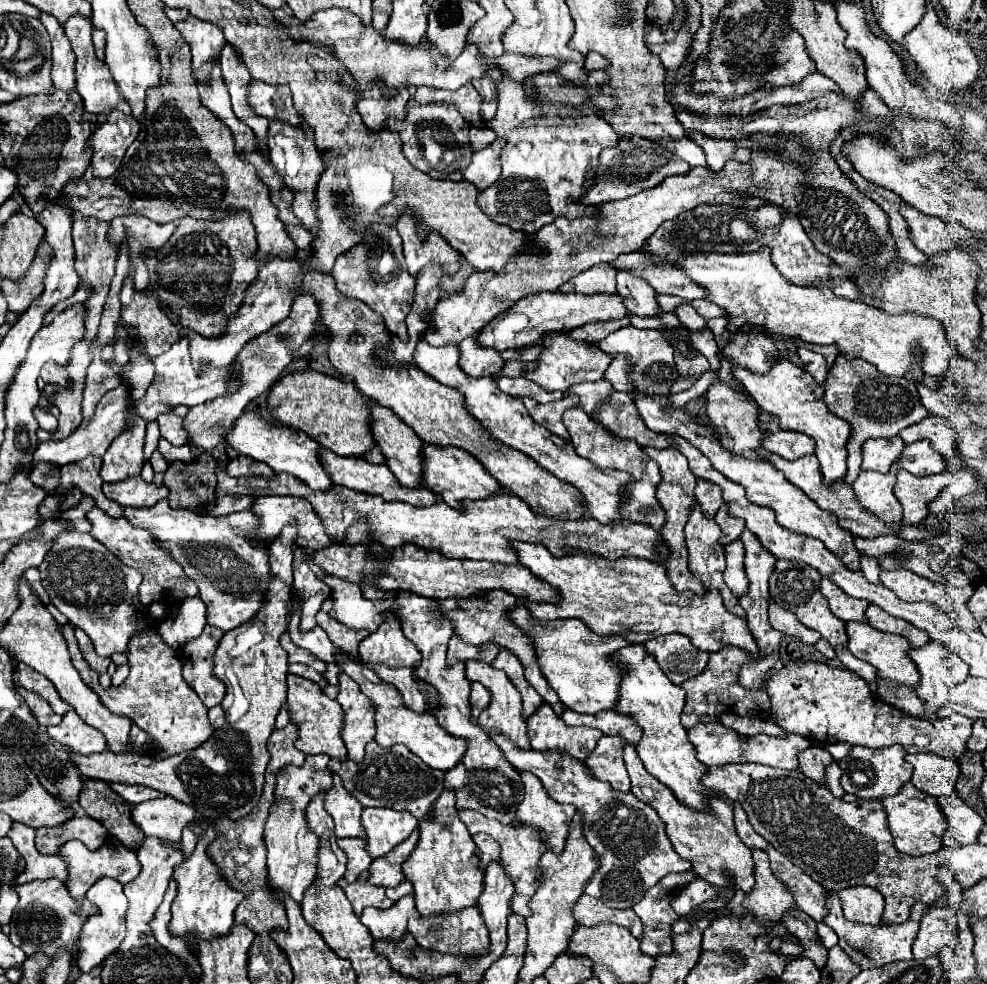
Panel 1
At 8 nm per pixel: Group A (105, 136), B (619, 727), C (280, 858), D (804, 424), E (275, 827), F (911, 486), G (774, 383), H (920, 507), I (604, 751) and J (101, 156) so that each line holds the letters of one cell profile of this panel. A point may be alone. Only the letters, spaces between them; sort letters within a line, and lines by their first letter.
A J
B
C E
D G
F H
I

